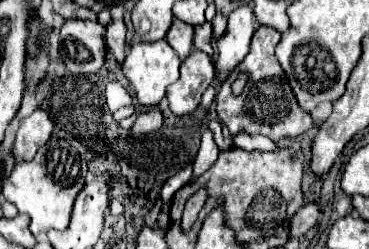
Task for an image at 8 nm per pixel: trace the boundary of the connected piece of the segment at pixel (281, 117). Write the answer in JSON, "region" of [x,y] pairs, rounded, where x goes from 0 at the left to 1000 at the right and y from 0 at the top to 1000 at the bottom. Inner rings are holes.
{"region":[[[710,100],[683,149],[678,213],[650,245],[650,261],[634,277],[629,309],[602,341],[596,373],[585,382],[591,478],[596,478],[596,494],[607,494],[623,518],[629,542],[634,534],[672,534],[672,542],[710,534],[710,542],[732,550],[737,566],[753,566],[770,550],[808,550],[846,510],[846,478],[818,470],[818,454],[835,454],[835,446],[824,446],[802,414],[802,390],[786,357],[775,293],[743,221],[743,189],[753,181],[753,165],[759,165],[759,133],[737,108]],[[650,293],[672,301],[672,333],[667,333],[656,382],[634,382],[629,333],[640,325],[640,309]]]}

